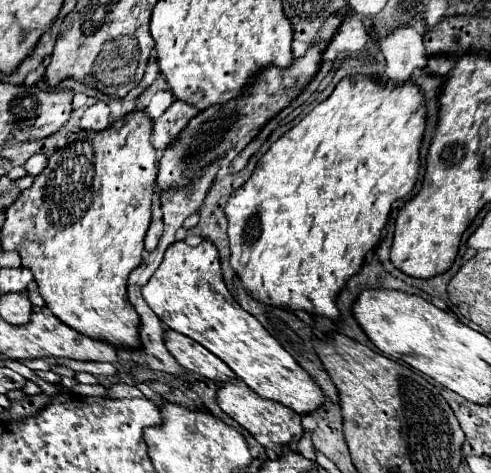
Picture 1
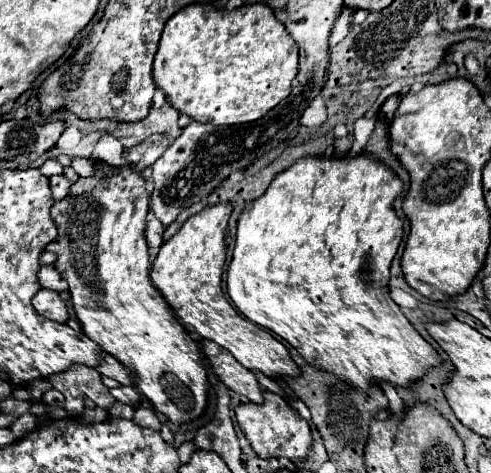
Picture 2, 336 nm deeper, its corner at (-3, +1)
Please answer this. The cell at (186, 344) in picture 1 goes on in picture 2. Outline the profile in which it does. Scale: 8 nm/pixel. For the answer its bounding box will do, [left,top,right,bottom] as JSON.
[201,340,263,404]

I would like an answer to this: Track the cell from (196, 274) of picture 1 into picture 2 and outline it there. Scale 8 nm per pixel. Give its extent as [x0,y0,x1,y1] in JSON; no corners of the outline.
[151,202,299,378]

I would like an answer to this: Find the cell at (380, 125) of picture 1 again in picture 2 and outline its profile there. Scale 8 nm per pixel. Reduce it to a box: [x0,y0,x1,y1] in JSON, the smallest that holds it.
[227,154,443,392]

